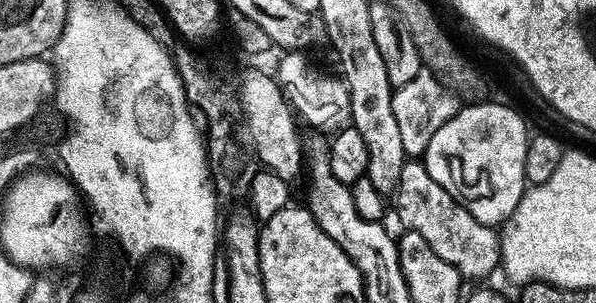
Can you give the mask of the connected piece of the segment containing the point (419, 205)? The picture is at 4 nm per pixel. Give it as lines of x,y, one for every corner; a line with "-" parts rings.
405,177
400,183
398,199
399,219
404,223
402,226
408,231
421,233
421,237
429,241
433,253
449,261
449,265
453,265
453,269
457,269
457,273
464,280
487,281
494,271
500,270
500,236
496,228
486,227
481,221
477,221
477,217
473,217
473,213
469,213
450,193
441,189
437,181
426,177

